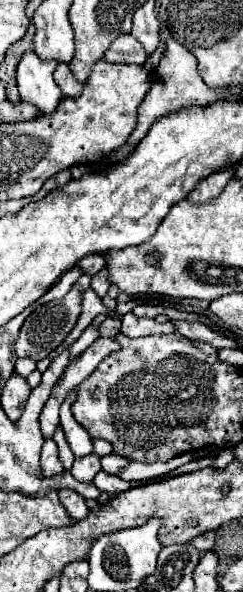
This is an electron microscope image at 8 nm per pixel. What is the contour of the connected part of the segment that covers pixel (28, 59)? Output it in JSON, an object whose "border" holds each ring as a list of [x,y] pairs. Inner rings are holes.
{"border":[[[26,52],[18,64],[18,90],[24,102],[38,106],[40,114],[54,114],[62,90],[54,82],[52,74],[60,62],[42,62],[34,52]]]}

